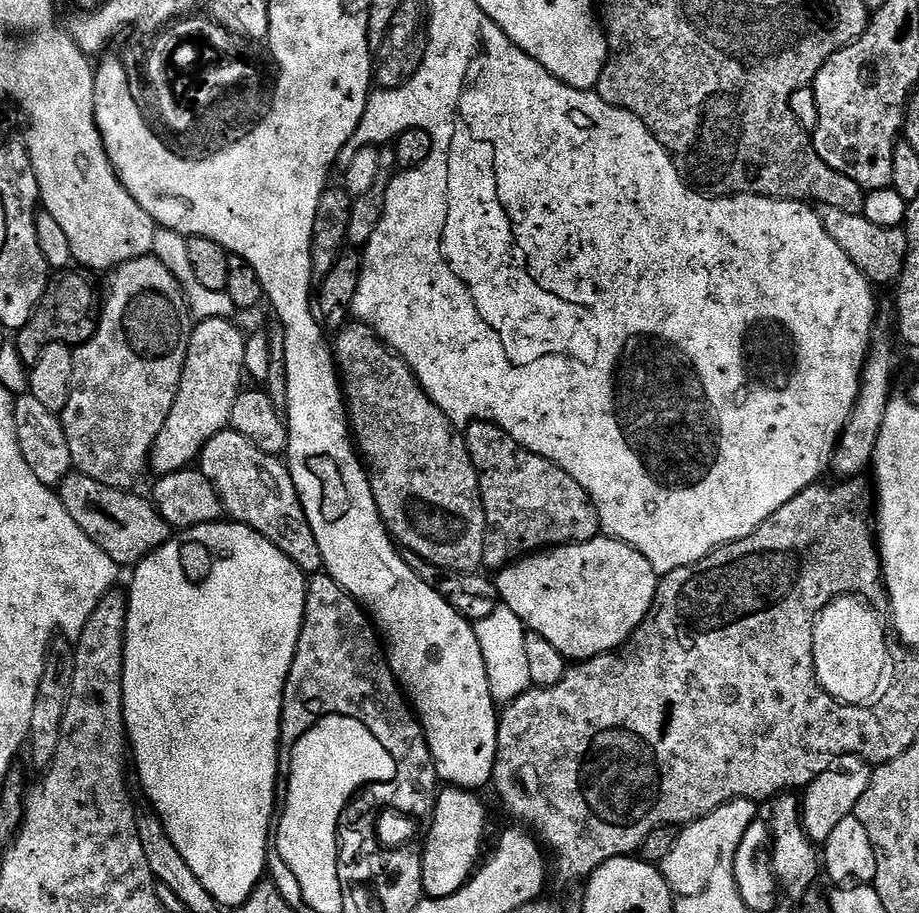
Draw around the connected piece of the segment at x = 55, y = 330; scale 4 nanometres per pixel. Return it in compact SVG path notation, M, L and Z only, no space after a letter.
M64 270L49 279L34 314L30 314L30 322L26 322L26 326L18 329L14 336L17 352L24 365L30 366L38 362L38 354L42 354L46 346L79 346L85 344L96 333L102 296L101 293L96 293L95 286L83 275L87 276L80 270Z

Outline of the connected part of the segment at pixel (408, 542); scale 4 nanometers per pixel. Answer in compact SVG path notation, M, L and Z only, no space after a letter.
M352 322L339 329L337 336L340 337L334 340L334 355L340 374L340 383L344 389L348 422L352 429L354 443L364 461L364 467L368 469L368 481L372 487L374 502L378 506L380 517L384 519L388 533L401 549L408 548L413 551L425 565L433 564L436 568L457 568L456 572L460 574L475 573L482 565L482 546L486 538L486 514L480 497L480 474L470 458L463 435L458 431L457 425L452 424L450 418L446 418L446 414L438 410L438 406L434 406L434 402L422 390L418 378L410 370L407 362L397 352L392 351L371 328L365 328L359 322Z

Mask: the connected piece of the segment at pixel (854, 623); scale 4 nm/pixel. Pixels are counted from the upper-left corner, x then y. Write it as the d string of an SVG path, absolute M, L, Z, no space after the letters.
M859 595L838 596L820 611L812 628L816 681L839 704L864 706L881 691L880 683L888 668L888 636L872 608L875 607Z

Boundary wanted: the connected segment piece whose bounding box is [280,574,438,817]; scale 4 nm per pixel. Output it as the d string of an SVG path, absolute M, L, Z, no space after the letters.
M316 574L308 580L306 610L296 653L284 687L280 715L280 751L291 753L304 734L328 716L354 718L400 760L396 804L405 813L432 815L438 795L436 763L412 705L388 664L385 645L369 615L334 578Z

